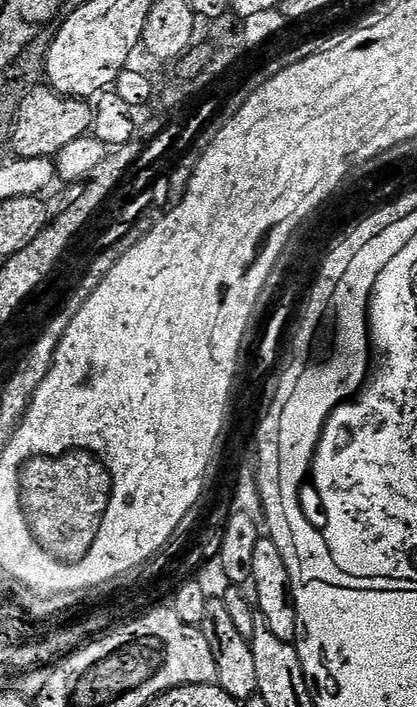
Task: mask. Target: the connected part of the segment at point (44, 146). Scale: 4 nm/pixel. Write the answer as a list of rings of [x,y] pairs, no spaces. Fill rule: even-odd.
[[[41,83],[26,95],[26,100],[14,115],[16,129],[12,132],[12,140],[21,144],[30,158],[56,158],[64,146],[75,139],[87,137],[94,128],[94,108],[87,99],[74,96],[63,96],[47,83]]]

